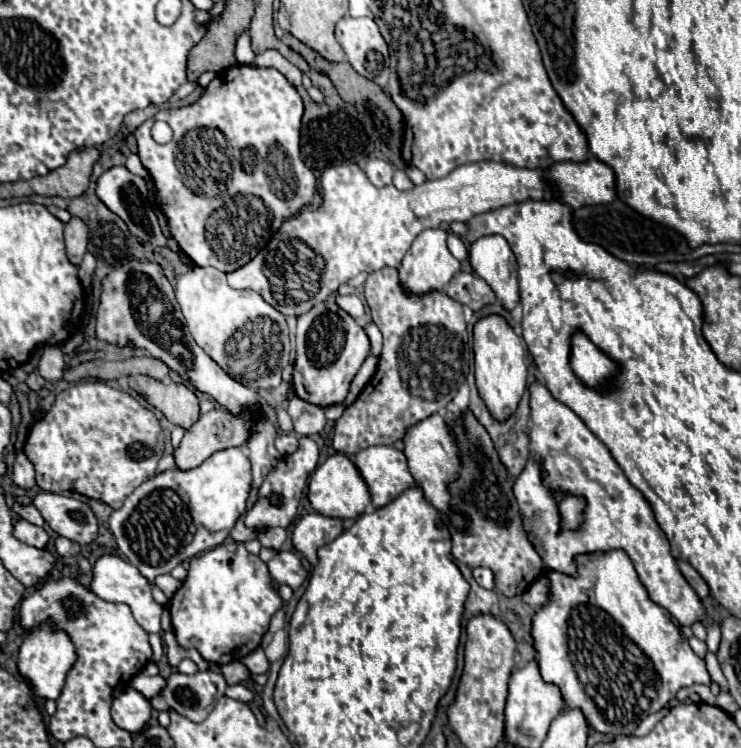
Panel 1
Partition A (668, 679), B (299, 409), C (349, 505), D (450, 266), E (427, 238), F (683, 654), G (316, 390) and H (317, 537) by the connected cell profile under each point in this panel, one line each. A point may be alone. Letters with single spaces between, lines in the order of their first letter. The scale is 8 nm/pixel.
A F
B
C
D E
G
H

